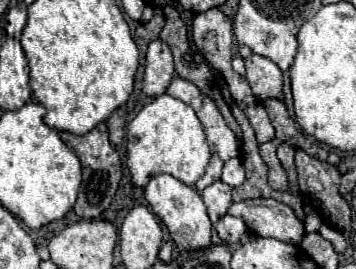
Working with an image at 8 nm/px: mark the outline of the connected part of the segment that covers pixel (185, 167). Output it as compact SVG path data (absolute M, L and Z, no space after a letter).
M167 93L145 105L127 125L127 167L135 187L143 189L153 175L161 173L169 173L181 183L193 187L205 173L209 157L211 149L195 111Z

